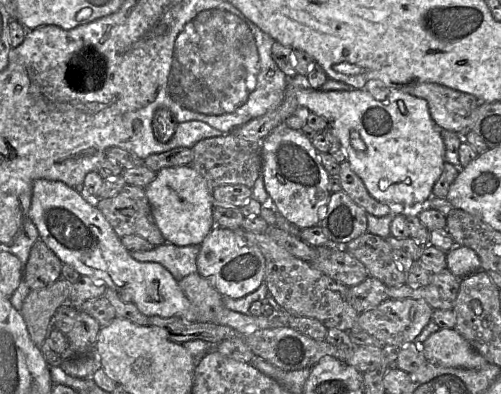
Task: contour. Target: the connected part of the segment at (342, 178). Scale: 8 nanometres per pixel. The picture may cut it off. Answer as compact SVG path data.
M347 161L340 163L338 178L342 191L367 213L384 217L391 212L388 204L379 202L370 195L362 179L351 169Z

